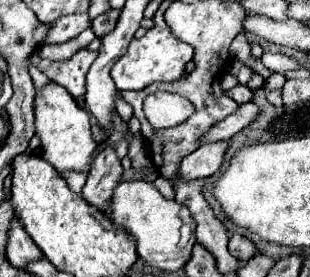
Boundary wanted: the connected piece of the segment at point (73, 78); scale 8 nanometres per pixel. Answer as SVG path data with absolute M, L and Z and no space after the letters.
M87 48L77 50L67 60L39 60L37 68L55 84L61 84L67 88L67 92L73 98L79 98L85 92L85 76L97 58L97 52L91 52Z

